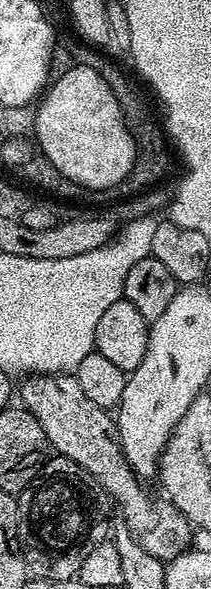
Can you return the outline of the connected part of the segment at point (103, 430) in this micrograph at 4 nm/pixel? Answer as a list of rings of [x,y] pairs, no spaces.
[[[35,373],[23,383],[23,388],[18,388],[17,395],[20,395],[22,406],[27,408],[29,413],[33,413],[33,417],[37,417],[37,421],[41,421],[41,429],[45,429],[45,437],[48,444],[52,448],[55,447],[60,456],[65,459],[77,461],[77,465],[81,465],[81,469],[85,469],[95,478],[96,484],[107,492],[110,502],[119,506],[123,513],[122,522],[131,530],[135,539],[141,541],[141,545],[145,545],[145,549],[149,549],[149,553],[153,553],[153,557],[170,561],[184,551],[188,550],[193,534],[191,522],[185,518],[173,506],[171,500],[166,497],[154,499],[149,492],[146,491],[144,484],[131,466],[127,463],[127,458],[123,455],[123,446],[119,443],[119,429],[116,420],[113,418],[112,412],[106,407],[96,405],[89,396],[87,396],[81,385],[76,381],[74,374],[71,373]]]

